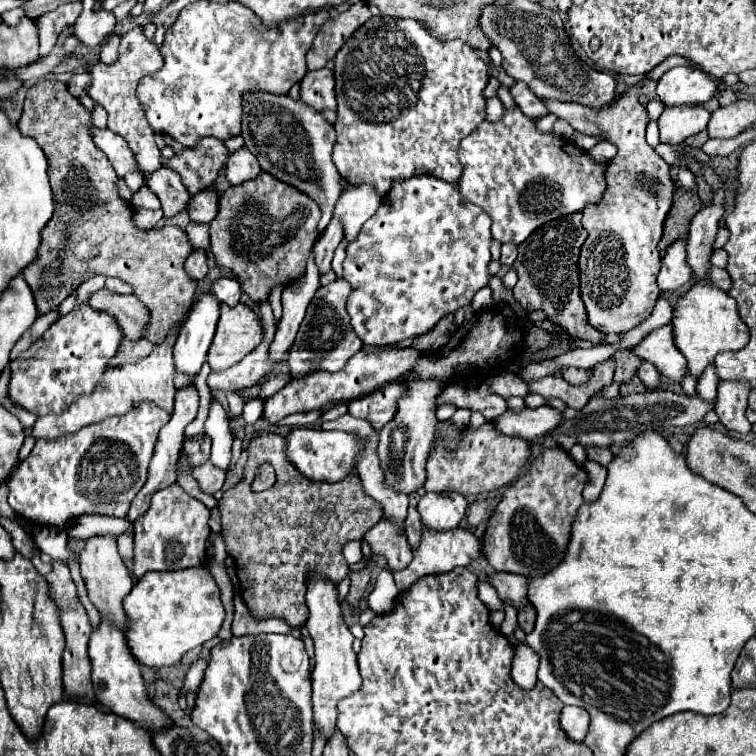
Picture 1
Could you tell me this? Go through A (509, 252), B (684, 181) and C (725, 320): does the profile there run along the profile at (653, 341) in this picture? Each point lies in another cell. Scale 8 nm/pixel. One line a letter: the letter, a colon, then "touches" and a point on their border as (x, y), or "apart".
A: apart
B: apart
C: touches (677, 347)

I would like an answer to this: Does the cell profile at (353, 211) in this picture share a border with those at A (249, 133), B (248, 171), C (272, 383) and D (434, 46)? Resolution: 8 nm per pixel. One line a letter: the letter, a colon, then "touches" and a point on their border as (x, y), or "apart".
A: touches (337, 199)
B: apart
C: apart
D: touches (369, 184)

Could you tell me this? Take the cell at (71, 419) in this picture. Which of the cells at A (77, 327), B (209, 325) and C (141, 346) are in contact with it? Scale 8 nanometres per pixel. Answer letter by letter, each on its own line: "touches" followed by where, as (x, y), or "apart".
A: touches (77, 398)
B: touches (173, 346)
C: touches (133, 361)

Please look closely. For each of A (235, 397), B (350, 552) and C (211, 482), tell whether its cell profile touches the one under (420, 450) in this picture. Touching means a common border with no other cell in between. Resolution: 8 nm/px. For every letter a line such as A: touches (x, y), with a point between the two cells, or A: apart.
A: apart
B: apart
C: apart

